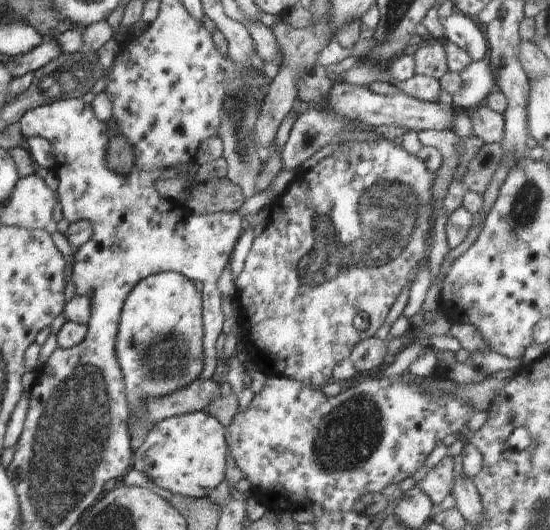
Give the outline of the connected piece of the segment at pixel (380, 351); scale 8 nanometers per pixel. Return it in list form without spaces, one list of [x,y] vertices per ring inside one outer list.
[[[377,337],[359,341],[351,351],[350,360],[359,372],[377,373],[388,352],[387,342]]]

